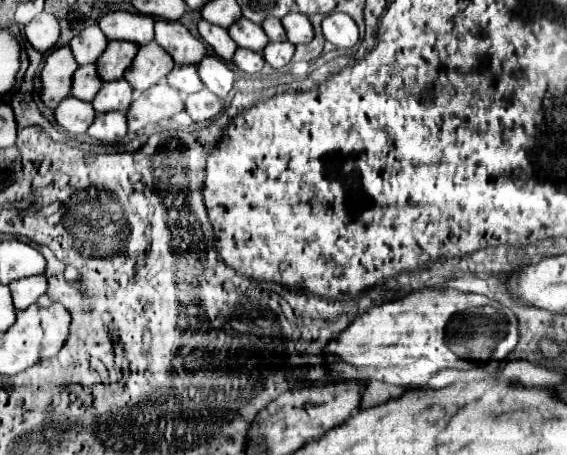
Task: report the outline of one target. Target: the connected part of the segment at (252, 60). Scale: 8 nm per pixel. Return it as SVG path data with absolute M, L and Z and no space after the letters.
M242 47L236 49L236 55L232 57L232 65L244 73L250 73L250 69L254 69L254 73L258 73L264 67L264 59L260 53L254 51L246 51Z

